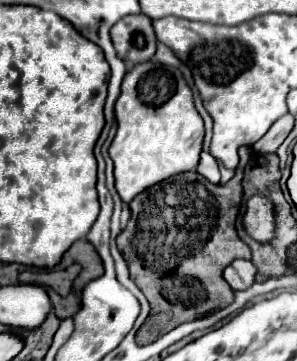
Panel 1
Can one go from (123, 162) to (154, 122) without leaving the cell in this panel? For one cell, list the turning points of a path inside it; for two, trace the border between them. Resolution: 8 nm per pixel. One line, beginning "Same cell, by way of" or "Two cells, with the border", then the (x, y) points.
Same cell, by way of (145, 123)

